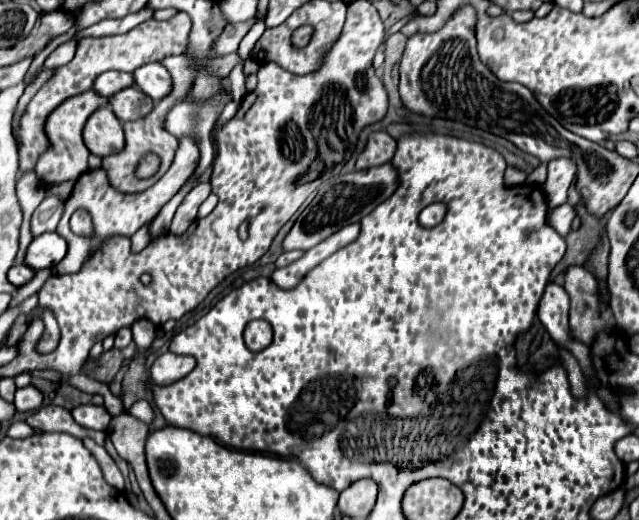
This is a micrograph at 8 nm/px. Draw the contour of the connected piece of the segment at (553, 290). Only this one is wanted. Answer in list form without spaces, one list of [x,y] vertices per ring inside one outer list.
[[[550,283],[546,287],[542,299],[540,299],[540,305],[538,305],[538,319],[542,321],[542,325],[550,333],[552,341],[560,349],[570,351],[580,361],[580,367],[582,367],[584,375],[588,379],[592,379],[594,371],[590,367],[590,357],[588,357],[590,347],[584,345],[584,343],[580,343],[580,341],[576,341],[570,335],[568,307],[570,307],[570,299],[568,299],[568,293],[564,291],[564,287],[558,287],[558,285]]]

